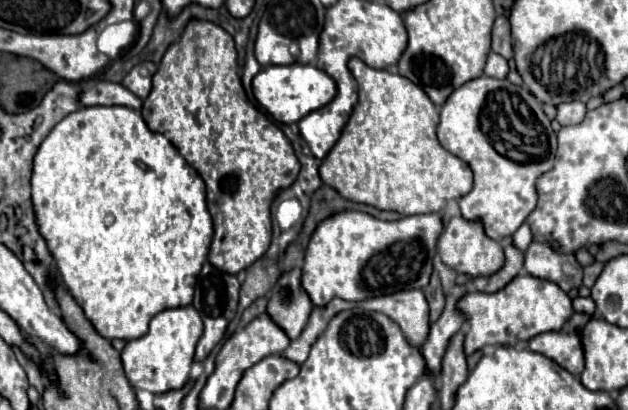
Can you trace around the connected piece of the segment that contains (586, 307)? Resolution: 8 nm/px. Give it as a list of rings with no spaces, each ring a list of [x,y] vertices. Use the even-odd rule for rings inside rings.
[[[577,296],[572,300],[572,305],[575,311],[588,314],[589,316],[592,316],[596,309],[591,297]]]

